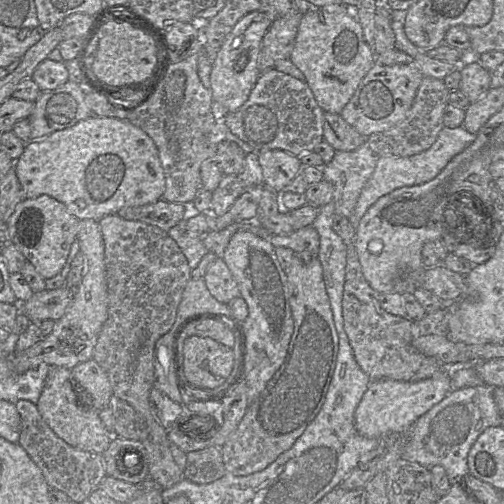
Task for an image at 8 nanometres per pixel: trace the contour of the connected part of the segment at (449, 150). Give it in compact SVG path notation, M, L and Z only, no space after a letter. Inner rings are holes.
M462 125L455 128L444 126L439 132L434 144L429 149L419 154L408 157L394 155L380 156L377 160L376 167L369 180L364 185L352 215L349 218L352 225L355 227L355 233L356 227L363 215L380 197L398 188L420 185L432 180L443 170L455 155L469 146L475 138L476 134L468 132Z

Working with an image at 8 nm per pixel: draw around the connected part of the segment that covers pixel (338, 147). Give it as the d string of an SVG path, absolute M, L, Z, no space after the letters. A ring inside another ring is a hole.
M323 113L323 140L335 151L353 151L366 140L340 114Z

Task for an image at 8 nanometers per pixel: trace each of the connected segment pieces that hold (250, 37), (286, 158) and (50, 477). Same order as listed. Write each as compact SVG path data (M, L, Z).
M253 11L243 16L227 35L212 62L210 73L210 90L213 101L217 104L217 112L220 110L232 112L237 110L248 99L260 75L258 69L258 57L261 48L262 39L270 27L272 20L263 12Z
M282 150L260 151L257 154L263 173L263 185L276 192L281 192L289 185L303 168L298 156Z
M19 400L15 405L21 419L18 444L41 470L49 489L64 492L72 503L86 502L106 477L103 455L78 450L65 443L42 419L36 404L28 400Z

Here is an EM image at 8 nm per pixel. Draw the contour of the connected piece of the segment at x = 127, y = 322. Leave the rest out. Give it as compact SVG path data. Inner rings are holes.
M117 214L99 220L104 245L108 293L108 317L97 337L92 359L107 373L112 393L130 404L146 423L146 437L142 440L148 457L148 476L162 489L167 489L183 479L183 470L171 454L171 443L165 429L156 418L150 402L153 388L153 351L157 340L171 330L182 298L183 290L191 279L192 269L176 241L168 232L141 221L126 220Z

